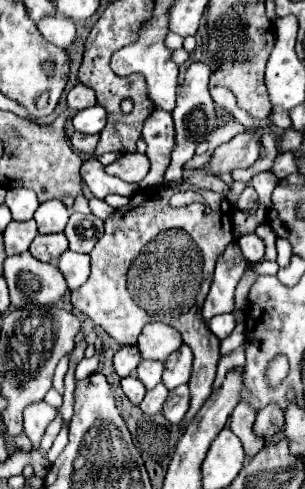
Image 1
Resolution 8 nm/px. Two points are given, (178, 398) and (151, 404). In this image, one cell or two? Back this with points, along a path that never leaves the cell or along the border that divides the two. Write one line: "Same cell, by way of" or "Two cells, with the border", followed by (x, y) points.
Two cells, with the border (161, 413), (164, 402), (168, 397), (169, 391)

